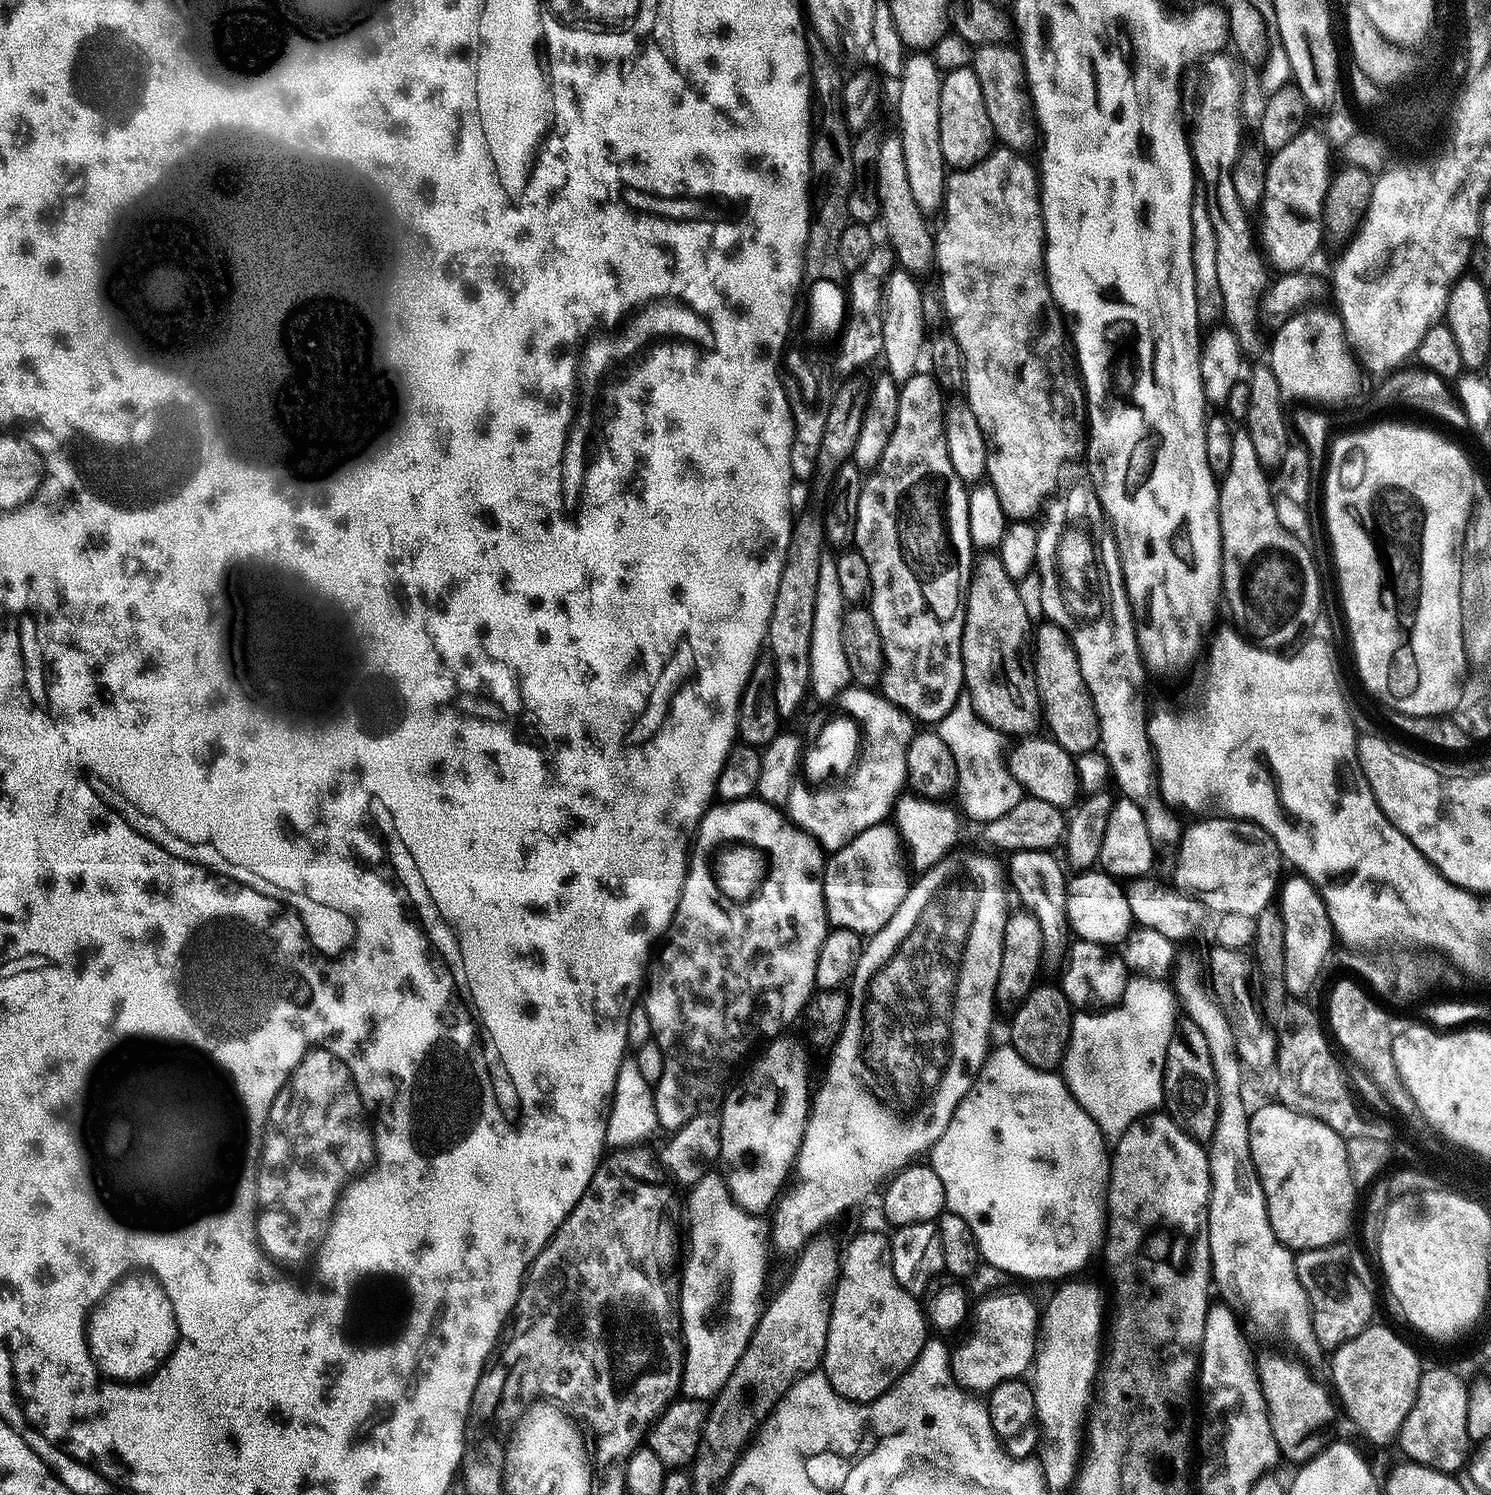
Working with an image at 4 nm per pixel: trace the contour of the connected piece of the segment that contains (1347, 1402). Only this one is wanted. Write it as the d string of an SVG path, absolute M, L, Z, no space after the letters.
M1373 1322L1363 1334L1346 1341L1331 1356L1331 1387L1338 1397L1343 1415L1345 1412L1352 1419L1353 1426L1364 1432L1370 1443L1388 1444L1391 1440L1393 1443L1418 1398L1422 1363L1415 1350L1394 1329Z

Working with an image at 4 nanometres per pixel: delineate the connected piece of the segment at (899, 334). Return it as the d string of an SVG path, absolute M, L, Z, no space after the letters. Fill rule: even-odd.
M894 270L888 277L886 278L886 282L884 283L884 317L882 318L882 346L884 347L884 351L882 353L882 364L885 364L887 375L892 376L896 381L903 382L905 380L909 380L911 376L917 375L918 369L916 368L920 364L920 356L922 360L922 353L926 348L926 335L924 336L924 296L920 293L920 284L915 275L905 270Z

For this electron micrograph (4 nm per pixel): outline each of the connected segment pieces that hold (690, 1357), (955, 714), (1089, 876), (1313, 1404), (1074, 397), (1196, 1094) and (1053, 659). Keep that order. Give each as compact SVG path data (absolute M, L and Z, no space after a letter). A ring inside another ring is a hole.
M709 1170L697 1184L691 1185L688 1196L688 1257L683 1257L682 1268L684 1264L684 1273L678 1276L678 1311L680 1313L680 1331L682 1333L682 1347L684 1350L684 1373L680 1376L680 1392L687 1399L699 1400L701 1402L711 1402L715 1400L717 1394L726 1386L726 1378L734 1374L734 1366L738 1366L738 1358L746 1350L750 1338L754 1334L756 1324L760 1320L762 1305L765 1303L764 1296L764 1275L768 1272L768 1252L770 1253L770 1228L767 1223L764 1224L759 1215L755 1212L748 1212L732 1196L728 1184L724 1181L723 1175L719 1171Z
M962 694L954 702L954 706L946 715L940 719L939 724L935 725L934 731L950 746L950 754L954 754L954 766L958 766L958 778L956 779L955 795L960 796L959 807L963 813L974 820L977 820L980 826L988 825L998 818L1002 818L1018 806L1020 800L1025 799L1026 793L1020 784L1014 778L1012 771L1008 768L1006 759L1006 744L1004 748L1005 737L997 728L991 728L987 722L980 717L974 710L972 700L967 694Z
M1080 870L1067 881L1066 914L1068 927L1079 939L1116 946L1127 940L1134 927L1128 893L1117 877L1103 870Z
M1276 1352L1261 1355L1256 1361L1256 1372L1260 1376L1262 1394L1266 1398L1270 1430L1274 1430L1274 1442L1278 1442L1281 1457L1285 1461L1293 1460L1296 1466L1312 1460L1333 1439L1332 1427L1336 1424L1336 1412L1338 1416L1338 1404L1333 1393L1327 1387L1324 1389L1308 1373L1306 1365L1288 1356L1279 1356Z
M1003 146L993 147L984 160L980 160L969 168L958 168L947 173L944 181L944 206L939 217L940 229L934 232L936 255L934 257L935 271L940 271L944 277L940 280L940 296L944 299L944 316L948 319L947 327L952 337L958 342L964 359L964 386L968 392L966 402L970 410L974 410L974 418L978 418L978 426L982 426L984 441L988 443L987 479L998 490L998 502L1002 502L1002 510L1008 515L1009 521L1031 521L1032 515L1039 513L1045 507L1046 501L1057 491L1056 483L1060 480L1060 471L1064 464L1076 460L1086 452L1086 397L1084 385L1080 378L1078 365L1066 335L1066 324L1062 313L1052 301L1048 279L1044 273L1044 223L1040 209L1040 181L1037 169L1027 160L1023 151L1016 151Z
M1187 1018L1177 1023L1168 1044L1164 1063L1164 1099L1167 1111L1179 1121L1188 1135L1201 1142L1212 1139L1214 1126L1218 1126L1220 1087L1216 1081L1214 1062L1210 1058L1210 1046L1206 1046L1206 1037Z
M1037 623L1030 640L1030 651L1042 720L1046 728L1048 724L1047 735L1073 758L1081 756L1084 752L1097 751L1100 743L1098 714L1094 710L1090 690L1086 690L1082 666L1078 666L1078 654L1074 654L1074 646L1068 641L1066 633L1057 624Z

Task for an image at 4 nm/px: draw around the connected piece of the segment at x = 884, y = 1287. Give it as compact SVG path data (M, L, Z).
M860 1232L842 1248L840 1276L832 1292L832 1313L828 1327L828 1341L822 1361L823 1378L834 1386L842 1398L855 1404L871 1404L892 1389L893 1384L911 1368L920 1351L930 1339L930 1325L924 1315L921 1301L910 1295L894 1278L890 1262L890 1240L880 1232Z

